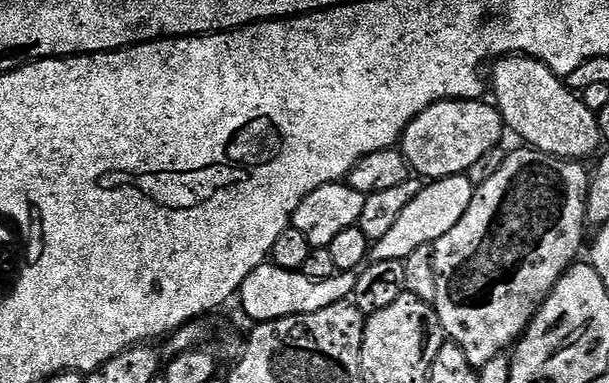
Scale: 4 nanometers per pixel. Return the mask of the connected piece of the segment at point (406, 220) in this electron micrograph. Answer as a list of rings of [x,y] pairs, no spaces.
[[[465,174],[430,181],[421,190],[421,194],[417,194],[417,198],[413,198],[413,202],[409,202],[409,206],[405,206],[405,211],[401,213],[401,218],[397,218],[393,230],[389,230],[389,234],[385,234],[385,238],[374,241],[370,245],[370,263],[405,261],[409,258],[409,254],[413,254],[413,250],[426,244],[434,244],[436,240],[449,234],[449,230],[453,230],[453,226],[457,226],[457,222],[461,222],[461,214],[465,214],[465,210],[469,210],[469,202],[473,202],[475,189],[476,185],[471,184]]]

